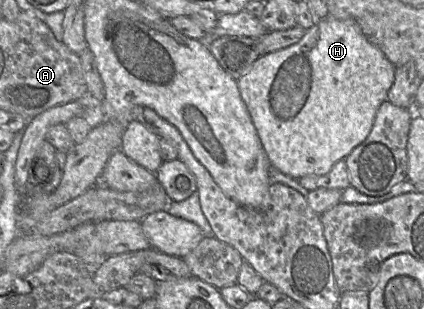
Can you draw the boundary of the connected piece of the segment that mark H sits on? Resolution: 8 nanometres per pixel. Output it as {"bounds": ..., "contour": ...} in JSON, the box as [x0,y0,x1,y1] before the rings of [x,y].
{"bounds":[238,16,395,179],"contour":[[[328,16],[317,20],[313,27],[306,30],[299,42],[284,49],[261,55],[250,68],[238,79],[241,98],[251,116],[263,148],[272,167],[294,179],[307,175],[325,175],[333,165],[345,158],[369,135],[380,105],[387,99],[387,94],[395,78],[395,66],[384,53],[372,44],[362,33],[361,28],[352,20],[339,20]]]}

